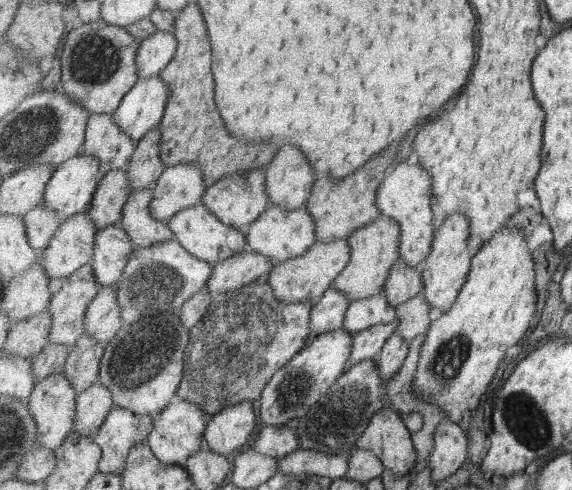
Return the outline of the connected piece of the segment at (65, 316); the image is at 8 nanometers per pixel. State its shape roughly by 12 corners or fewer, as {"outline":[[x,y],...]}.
{"outline":[[92,263],[64,278],[49,312],[51,344],[73,347],[86,334],[100,293]]}

